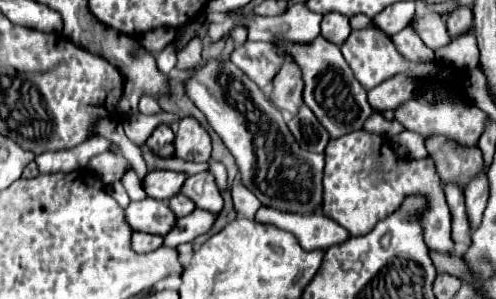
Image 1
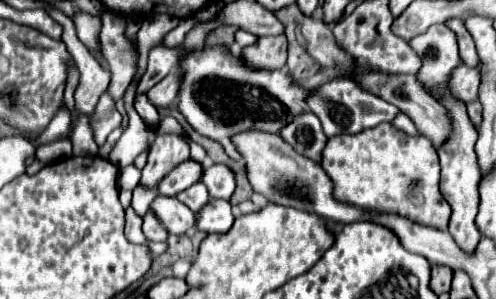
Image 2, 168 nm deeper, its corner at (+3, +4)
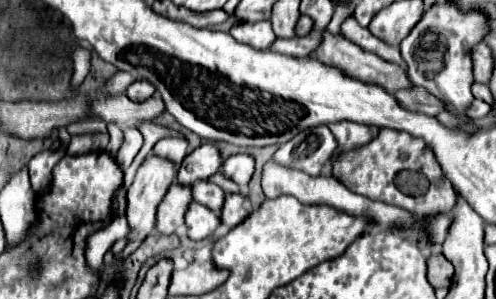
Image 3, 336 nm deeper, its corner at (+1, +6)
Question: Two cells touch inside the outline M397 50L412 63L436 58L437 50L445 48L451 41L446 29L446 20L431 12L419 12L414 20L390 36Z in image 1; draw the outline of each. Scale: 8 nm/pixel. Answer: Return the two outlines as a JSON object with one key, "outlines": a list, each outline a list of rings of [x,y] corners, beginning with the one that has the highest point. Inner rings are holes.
{"outlines":[[[[417,13],[414,29],[430,52],[436,53],[437,50],[445,48],[452,39],[446,29],[446,20],[441,19],[436,13]]],[[[414,20],[409,22],[405,28],[399,31],[399,33],[390,36],[390,39],[393,40],[397,50],[400,51],[407,60],[411,60],[412,63],[436,58],[436,54],[430,52],[428,47],[424,46],[423,40],[420,39],[416,29],[414,29]]]]}

